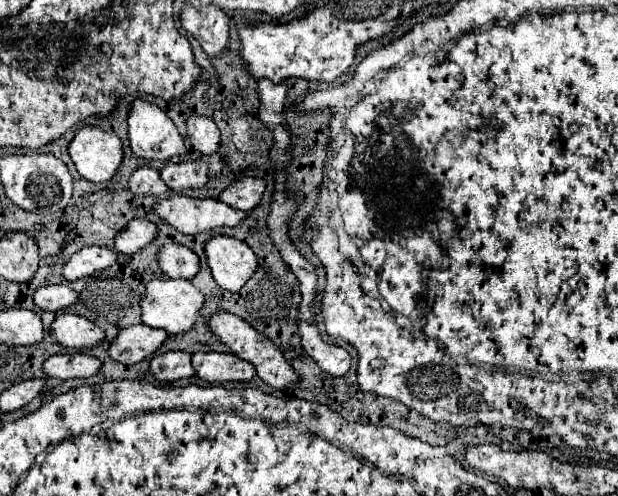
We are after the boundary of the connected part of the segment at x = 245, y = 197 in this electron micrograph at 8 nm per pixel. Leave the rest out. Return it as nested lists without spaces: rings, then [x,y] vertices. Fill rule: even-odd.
[[[242,177],[234,181],[230,187],[226,187],[218,199],[234,209],[250,211],[260,203],[264,189],[266,183],[260,177]]]

